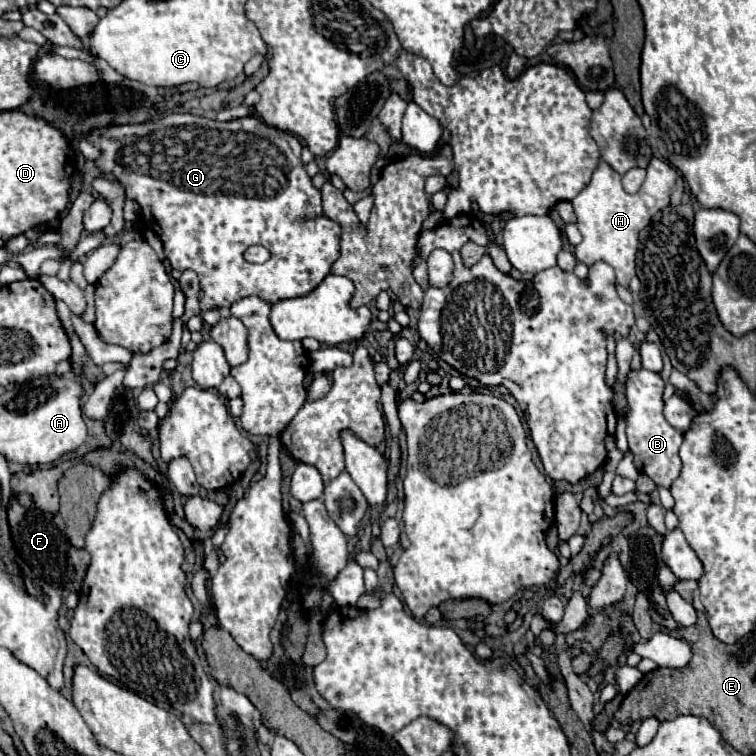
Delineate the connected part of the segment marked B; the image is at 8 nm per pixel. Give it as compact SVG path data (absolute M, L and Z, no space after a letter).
M641 369L631 371L625 383L627 387L627 401L629 401L629 415L627 415L627 439L629 449L635 455L635 467L639 473L645 473L655 481L657 487L669 487L681 471L679 447L683 441L683 433L673 429L663 417L663 389L665 379L659 373Z

